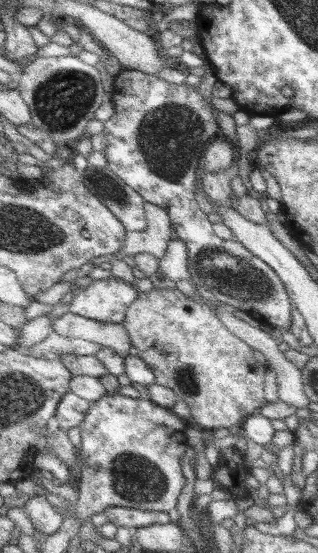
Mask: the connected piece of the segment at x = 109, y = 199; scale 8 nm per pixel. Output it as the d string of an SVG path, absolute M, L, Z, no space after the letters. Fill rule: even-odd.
M107 165L97 168L88 166L84 177L89 189L107 204L127 233L146 229L148 223L143 208L146 201Z

